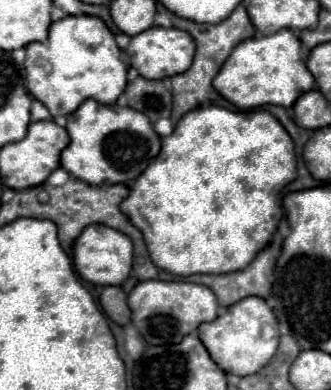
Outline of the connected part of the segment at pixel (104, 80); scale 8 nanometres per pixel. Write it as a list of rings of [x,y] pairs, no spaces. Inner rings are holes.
[[[66,16],[52,22],[44,42],[26,46],[26,86],[52,116],[72,114],[84,100],[92,98],[100,104],[116,104],[126,88],[128,66],[120,60],[120,48],[114,36],[96,16]]]

